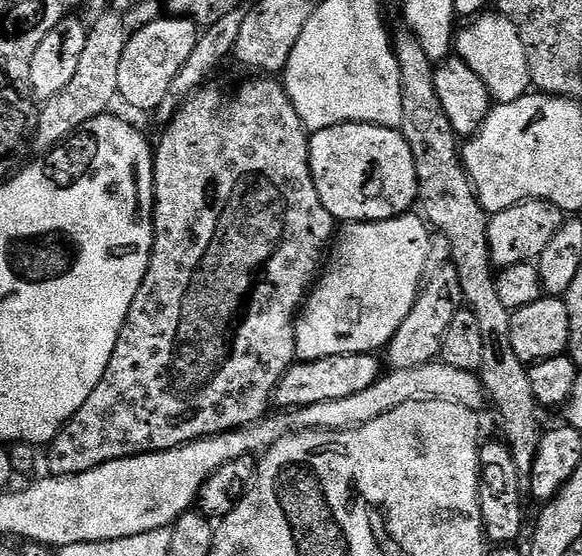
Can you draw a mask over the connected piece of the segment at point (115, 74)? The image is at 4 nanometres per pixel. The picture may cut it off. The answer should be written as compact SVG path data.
M97 19L89 27L87 45L83 45L83 58L79 61L79 69L75 69L75 77L67 84L67 89L55 93L44 100L39 111L37 133L31 140L34 152L48 153L54 147L65 142L85 126L87 121L106 114L109 107L119 95L119 61L123 61L123 49L129 43L131 31L125 28L121 19Z

